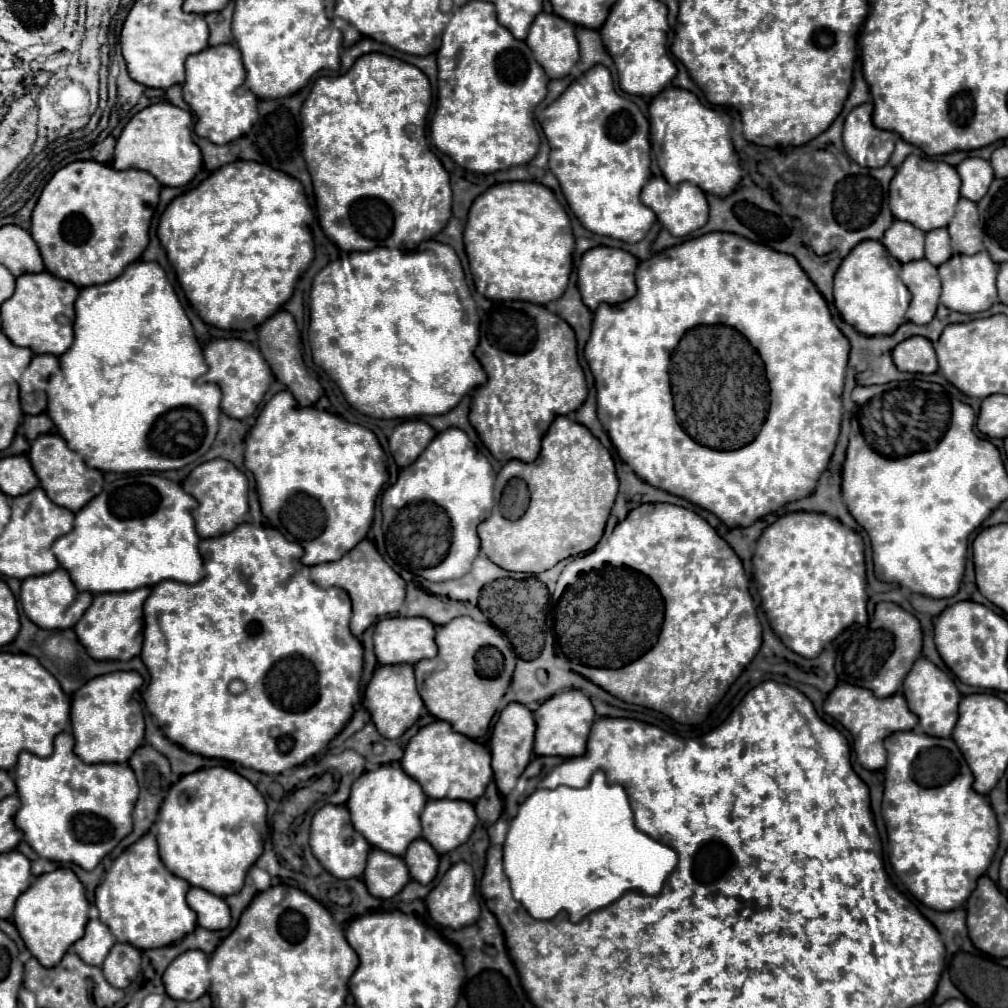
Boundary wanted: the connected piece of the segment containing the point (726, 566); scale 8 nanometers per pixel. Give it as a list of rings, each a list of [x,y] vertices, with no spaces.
[[[643,503],[635,507],[633,511],[629,511],[629,515],[621,523],[617,523],[609,539],[605,539],[603,543],[595,547],[595,551],[569,561],[563,573],[559,575],[559,581],[549,599],[549,605],[561,605],[561,617],[555,617],[555,633],[557,633],[559,647],[563,655],[569,659],[573,671],[577,671],[579,675],[587,677],[595,685],[603,687],[605,691],[609,691],[611,695],[627,703],[661,711],[667,717],[679,723],[689,723],[689,725],[697,725],[707,717],[709,707],[715,705],[725,695],[729,685],[741,675],[741,671],[749,665],[749,661],[755,657],[757,649],[762,644],[761,623],[757,617],[751,593],[749,593],[749,579],[745,577],[741,559],[703,517],[699,517],[695,511],[689,511],[685,507],[677,507],[671,503]]]

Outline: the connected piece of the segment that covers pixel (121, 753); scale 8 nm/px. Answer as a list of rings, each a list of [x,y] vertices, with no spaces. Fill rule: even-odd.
[[[115,671],[87,681],[71,701],[71,727],[75,753],[85,763],[127,763],[131,753],[143,743],[145,721],[141,707],[143,677],[137,671]]]

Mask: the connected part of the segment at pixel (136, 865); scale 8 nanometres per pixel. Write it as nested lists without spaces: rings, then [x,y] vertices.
[[[147,833],[113,861],[105,879],[95,889],[95,905],[99,919],[111,929],[117,941],[145,951],[171,945],[195,929],[197,915],[185,901],[187,891],[189,883],[165,869],[159,859],[157,839],[153,833]]]

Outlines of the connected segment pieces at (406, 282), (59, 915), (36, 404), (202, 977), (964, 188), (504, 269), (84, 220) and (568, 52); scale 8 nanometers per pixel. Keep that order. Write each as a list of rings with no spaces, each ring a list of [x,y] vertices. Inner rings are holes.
[[[423,241],[417,249],[403,253],[401,249],[389,249],[389,247],[375,247],[371,251],[363,253],[349,253],[345,259],[337,259],[323,267],[311,287],[311,323],[309,323],[309,343],[313,349],[313,361],[323,367],[323,371],[339,385],[343,391],[347,403],[357,409],[363,415],[375,417],[375,419],[409,419],[417,415],[441,415],[451,411],[463,395],[467,395],[471,389],[483,385],[487,381],[487,375],[479,361],[475,359],[473,351],[479,343],[479,315],[475,301],[469,293],[469,287],[465,283],[465,273],[459,263],[459,257],[449,245],[443,245],[439,241]]]
[[[55,869],[51,873],[43,873],[35,879],[35,883],[21,893],[21,897],[17,899],[15,905],[15,913],[13,913],[13,923],[21,935],[21,939],[25,941],[27,949],[31,951],[33,957],[37,957],[37,961],[41,961],[41,965],[45,967],[53,967],[57,965],[57,961],[61,961],[61,957],[67,953],[67,949],[83,937],[85,933],[85,925],[87,925],[87,911],[89,911],[89,901],[85,897],[85,889],[81,885],[81,881],[77,879],[77,875],[67,869]]]
[[[35,355],[29,363],[27,371],[23,373],[19,387],[21,387],[21,409],[23,413],[37,415],[47,409],[45,399],[45,385],[47,379],[59,369],[59,359],[55,355]]]
[[[191,949],[175,957],[169,969],[163,973],[167,995],[183,1001],[199,999],[211,983],[207,961],[209,957],[199,949]]]
[[[981,157],[963,159],[957,165],[957,173],[961,177],[961,197],[975,203],[989,191],[989,185],[995,179],[991,163]]]
[[[511,181],[489,187],[469,209],[463,241],[475,289],[487,299],[545,305],[567,287],[575,247],[571,221],[553,191],[541,183]]]
[[[73,161],[59,169],[43,187],[31,219],[31,237],[39,245],[45,269],[55,277],[73,281],[77,287],[99,285],[119,277],[125,265],[137,261],[149,243],[149,223],[159,201],[159,191],[161,183],[151,173],[139,169],[117,171],[97,161]]]
[[[539,13],[527,35],[533,57],[545,69],[549,79],[569,75],[571,67],[579,61],[579,45],[575,29],[565,19],[553,13]]]

